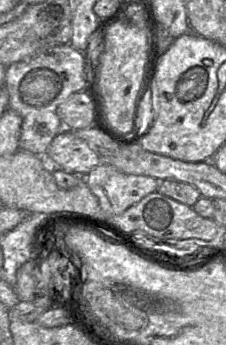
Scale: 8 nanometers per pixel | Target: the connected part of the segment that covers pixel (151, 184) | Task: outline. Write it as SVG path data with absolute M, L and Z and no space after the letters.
M108 163L92 169L85 182L107 217L118 216L145 196L157 192L159 183L152 177L123 173Z

